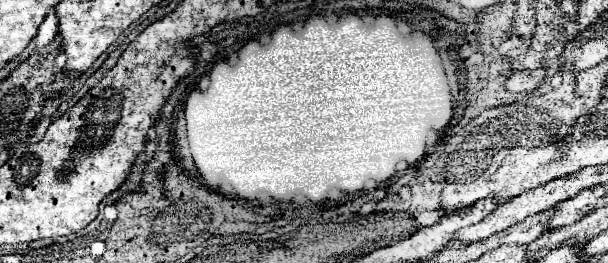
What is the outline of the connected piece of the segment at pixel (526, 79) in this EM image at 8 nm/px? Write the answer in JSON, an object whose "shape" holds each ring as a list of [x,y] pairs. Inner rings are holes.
{"shape":[[[514,72],[506,80],[510,92],[534,92],[542,84],[542,72]]]}

